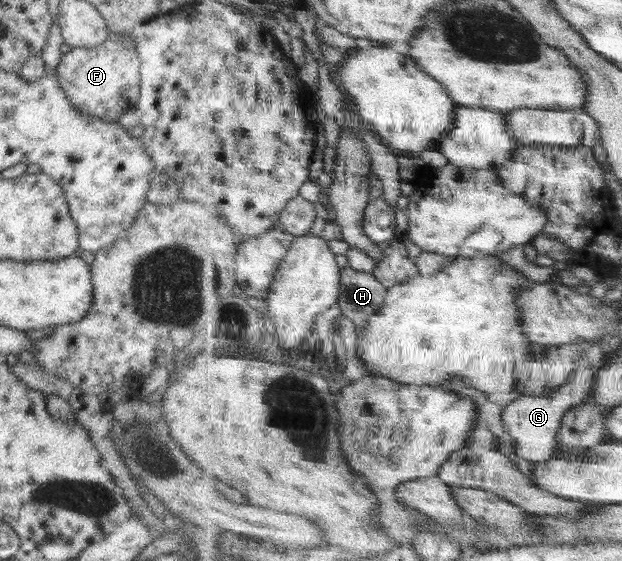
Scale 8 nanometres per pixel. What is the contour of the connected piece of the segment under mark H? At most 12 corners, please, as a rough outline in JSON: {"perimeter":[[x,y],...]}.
{"perimeter":[[343,269],[339,306],[357,325],[387,303],[372,272]]}

